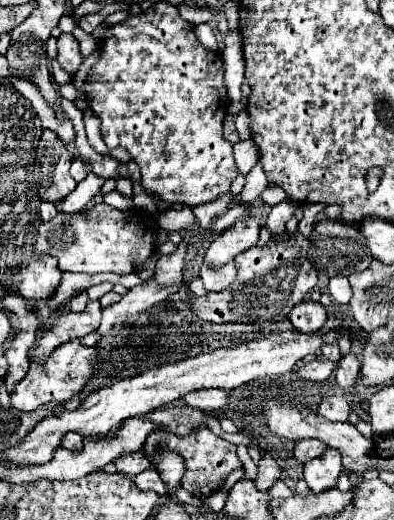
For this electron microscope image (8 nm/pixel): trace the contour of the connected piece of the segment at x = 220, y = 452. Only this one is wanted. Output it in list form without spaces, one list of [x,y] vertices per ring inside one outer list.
[[[199,426],[195,432],[187,436],[177,436],[167,430],[155,430],[147,436],[145,448],[171,448],[179,452],[187,464],[187,472],[183,476],[183,488],[197,498],[207,498],[213,492],[217,492],[219,484],[223,482],[223,476],[241,468],[241,460],[235,454],[235,444],[215,436],[207,426]]]

